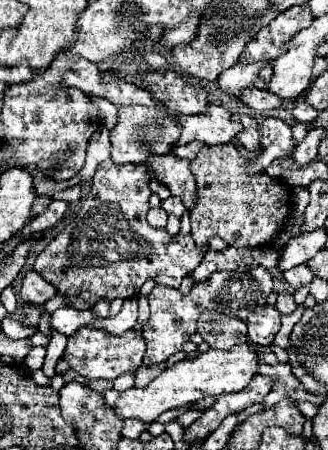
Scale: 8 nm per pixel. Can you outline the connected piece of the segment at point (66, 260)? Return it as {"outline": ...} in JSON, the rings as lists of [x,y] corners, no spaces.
{"outline":[[[101,162],[79,214],[35,258],[33,270],[55,286],[67,306],[77,310],[89,310],[99,300],[135,298],[147,278],[179,288],[181,278],[201,262],[205,252],[193,244],[191,236],[169,236],[165,228],[147,226],[149,196],[151,188],[145,166]]]}

